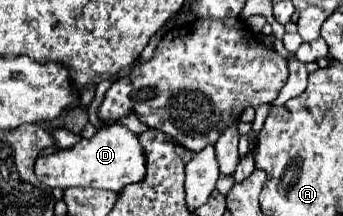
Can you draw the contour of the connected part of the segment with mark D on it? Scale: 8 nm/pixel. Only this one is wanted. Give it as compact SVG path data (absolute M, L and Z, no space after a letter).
M110 124L110 128L100 128L92 138L82 138L70 150L58 150L50 156L40 156L36 160L36 176L42 184L50 188L104 188L120 192L124 186L140 182L146 174L144 150L138 136L132 134L122 124Z

